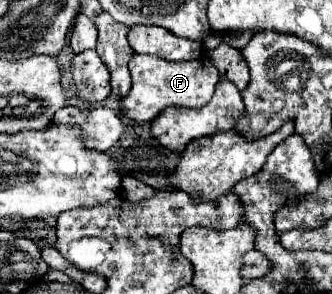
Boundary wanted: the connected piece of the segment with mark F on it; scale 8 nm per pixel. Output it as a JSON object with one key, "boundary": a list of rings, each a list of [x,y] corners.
{"boundary":[[[133,54],[129,60],[129,72],[133,86],[127,96],[121,98],[121,112],[135,122],[151,122],[167,106],[201,108],[211,100],[213,90],[221,80],[219,70],[207,56],[191,62],[169,62],[155,56]]]}

